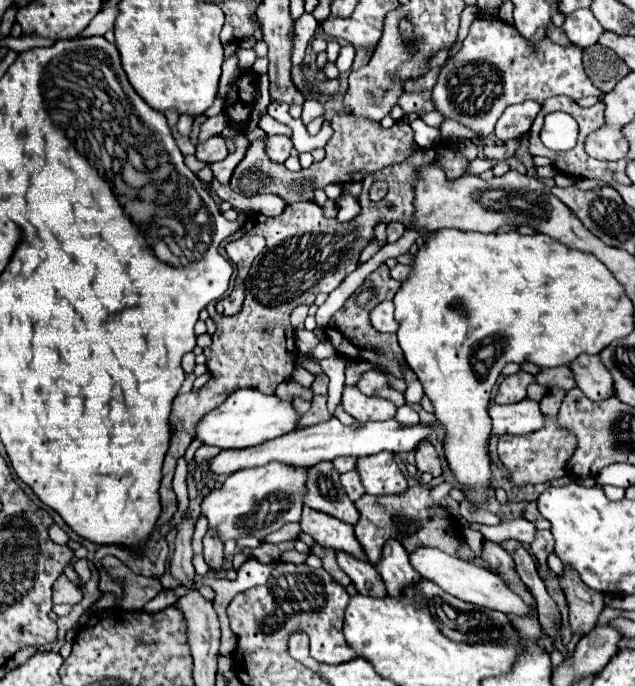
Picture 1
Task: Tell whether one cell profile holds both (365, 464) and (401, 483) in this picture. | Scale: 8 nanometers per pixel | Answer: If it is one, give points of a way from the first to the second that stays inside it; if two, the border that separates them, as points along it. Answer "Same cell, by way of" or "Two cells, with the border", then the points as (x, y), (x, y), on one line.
Same cell, by way of (402, 481)

